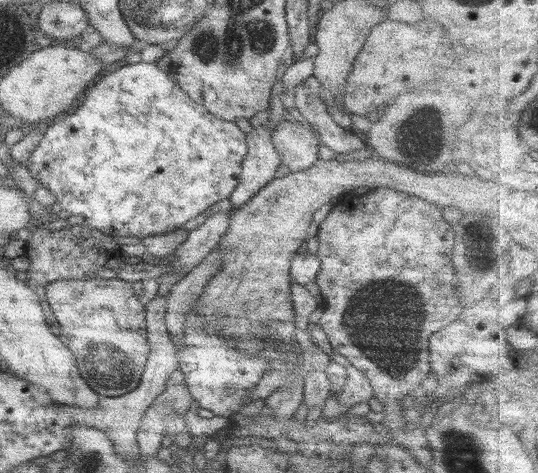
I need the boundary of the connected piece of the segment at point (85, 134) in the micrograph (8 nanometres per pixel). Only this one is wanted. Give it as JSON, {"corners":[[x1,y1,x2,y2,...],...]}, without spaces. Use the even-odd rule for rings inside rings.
{"corners":[[136,62,125,64,109,72,101,79,89,86,86,94,79,99,76,109,70,110,66,116,60,116,49,122,42,133,39,145,34,147,29,158,22,164,26,166,30,176,38,186,43,186,54,196,55,203,62,210,72,216,82,216,83,225,97,230,106,236,132,236,132,238,146,238,152,235,166,234,182,228,190,218,204,212,208,206,228,198,236,186,237,176,241,167,244,153,247,151,245,134,234,123,225,122,212,115,202,106,192,102,191,98,172,80,171,74,161,70,156,63]]}

